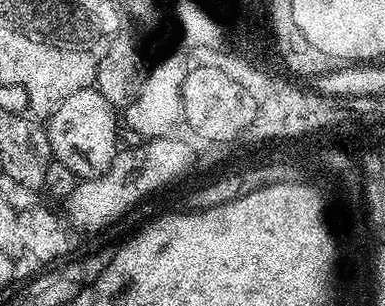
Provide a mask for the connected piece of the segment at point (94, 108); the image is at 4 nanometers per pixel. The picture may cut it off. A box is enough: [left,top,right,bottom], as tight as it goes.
[46,87,118,179]

